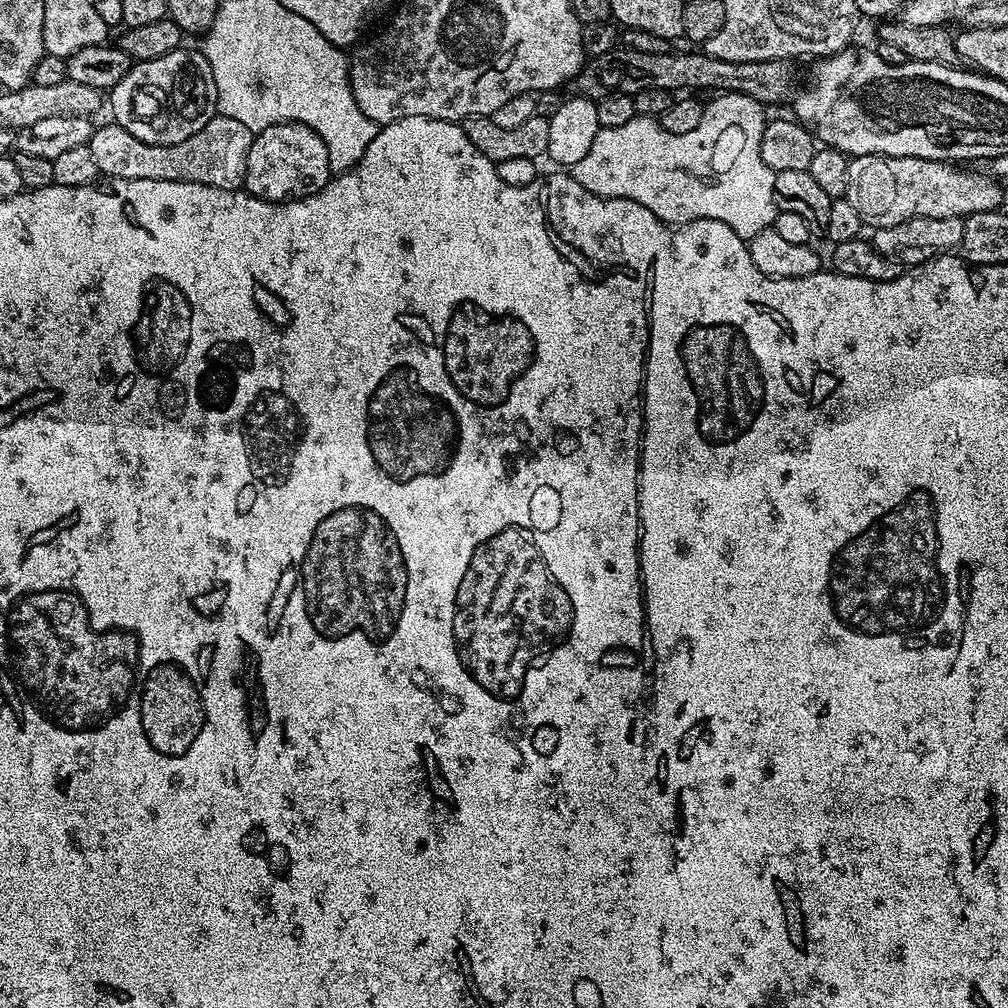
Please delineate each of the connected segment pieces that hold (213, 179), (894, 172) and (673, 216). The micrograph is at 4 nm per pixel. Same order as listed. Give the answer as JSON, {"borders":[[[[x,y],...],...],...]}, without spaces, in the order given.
{"borders":[[[[217,114],[210,122],[206,122],[206,126],[202,126],[202,130],[198,130],[198,134],[190,134],[186,142],[170,146],[147,144],[134,138],[130,130],[118,126],[115,122],[107,123],[101,128],[99,125],[87,143],[90,154],[94,154],[94,162],[98,162],[101,177],[117,180],[181,180],[219,188],[244,188],[246,162],[254,133],[246,130],[246,126],[242,126],[242,122],[237,122],[234,118]]],[[[854,156],[849,159],[850,186],[847,200],[863,218],[869,229],[898,226],[910,218],[954,218],[973,216],[979,212],[995,212],[1001,207],[1005,193],[995,179],[983,180],[972,172],[959,172],[957,165],[942,160],[923,160],[913,156]]],[[[737,92],[716,94],[711,99],[704,104],[702,122],[686,134],[670,134],[670,130],[660,125],[659,119],[638,115],[623,126],[601,128],[586,158],[574,166],[577,182],[599,196],[638,202],[638,206],[646,206],[646,210],[666,224],[679,226],[695,220],[726,222],[726,226],[744,241],[754,239],[762,230],[772,227],[778,211],[774,202],[776,173],[762,162],[760,149],[766,108],[754,98]]]]}

